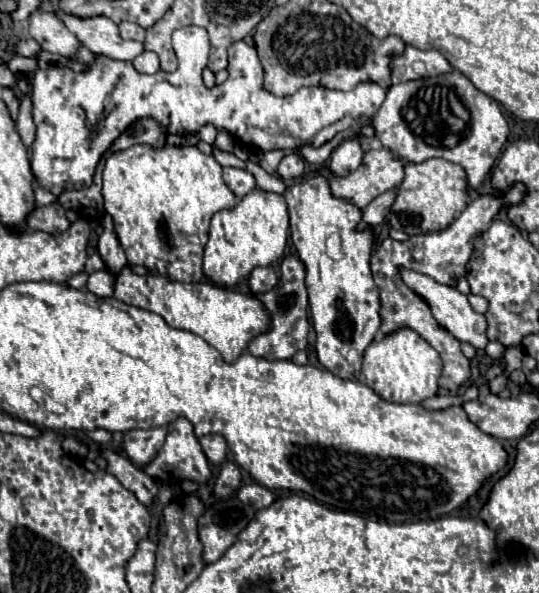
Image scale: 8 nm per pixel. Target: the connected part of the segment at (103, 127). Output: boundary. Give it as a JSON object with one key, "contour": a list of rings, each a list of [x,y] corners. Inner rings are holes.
{"contour":[[[199,26],[179,28],[173,32],[173,48],[179,58],[179,68],[175,72],[159,70],[157,74],[149,76],[137,72],[131,62],[117,60],[121,78],[113,94],[109,94],[105,100],[105,112],[99,120],[99,132],[93,138],[91,148],[79,150],[73,158],[73,164],[83,164],[79,168],[79,174],[73,172],[73,190],[87,188],[93,182],[93,172],[103,152],[107,152],[117,136],[121,136],[121,132],[125,132],[125,128],[129,128],[129,124],[139,118],[153,118],[161,124],[165,134],[179,136],[197,134],[205,124],[213,124],[215,128],[227,130],[239,142],[257,146],[267,152],[275,148],[289,148],[289,144],[283,146],[283,142],[279,142],[279,134],[285,134],[285,140],[287,136],[291,136],[297,142],[295,146],[309,144],[319,148],[337,132],[343,132],[365,118],[371,120],[385,100],[385,90],[373,82],[361,82],[349,92],[337,92],[317,86],[301,88],[293,96],[273,96],[263,84],[263,68],[257,50],[245,48],[243,40],[229,46],[229,78],[219,86],[207,88],[205,84],[201,84],[201,72],[207,66],[207,32]]]}

